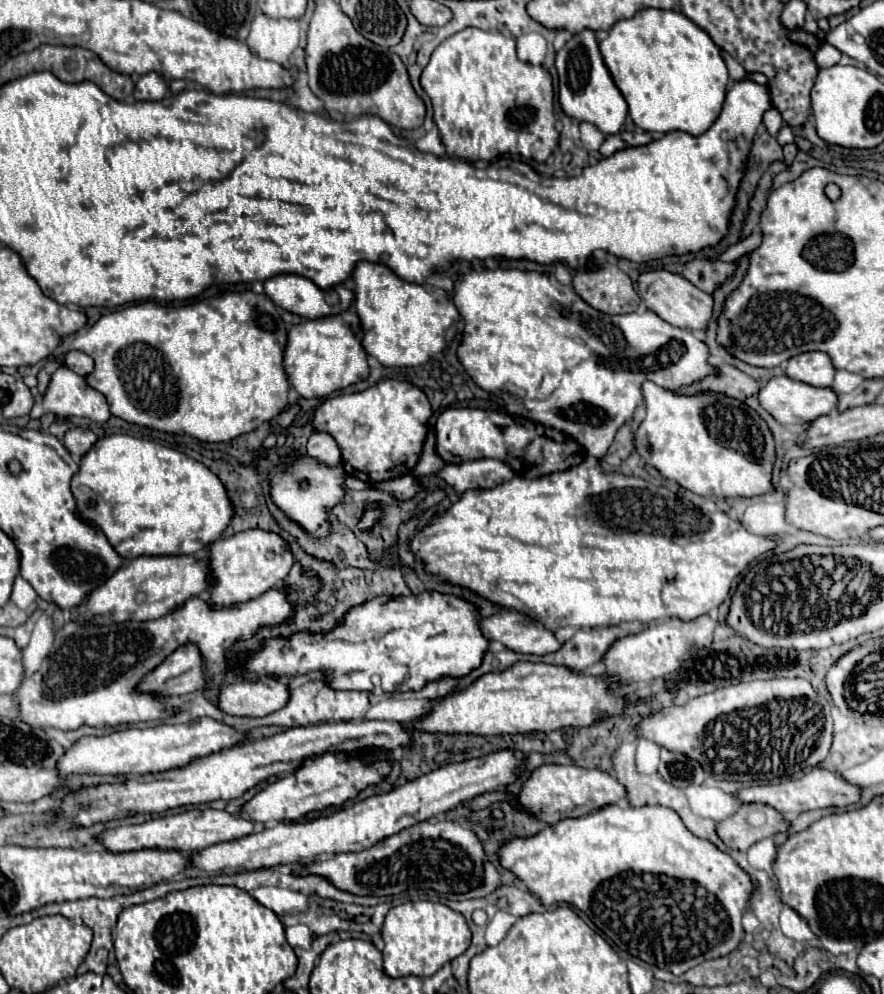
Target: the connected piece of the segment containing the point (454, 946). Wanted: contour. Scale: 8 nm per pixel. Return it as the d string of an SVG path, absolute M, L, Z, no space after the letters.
M415 901L393 907L383 923L383 969L389 977L431 977L445 963L467 951L471 931L465 917L447 905L433 901Z

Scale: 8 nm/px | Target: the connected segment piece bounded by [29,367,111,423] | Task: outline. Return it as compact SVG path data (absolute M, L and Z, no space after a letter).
M59 367L51 379L51 385L39 405L29 413L31 419L39 419L43 413L55 415L75 415L87 417L97 423L105 423L111 413L107 407L107 399L95 389L85 385L85 377L73 373L67 367Z

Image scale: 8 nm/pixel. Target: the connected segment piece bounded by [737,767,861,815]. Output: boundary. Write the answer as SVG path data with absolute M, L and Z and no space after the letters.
M815 767L809 773L805 773L801 779L791 779L791 781L783 781L777 785L763 785L763 787L749 787L749 789L741 789L737 793L737 797L741 797L741 801L745 803L765 803L775 807L777 811L785 813L785 815L797 815L797 813L805 813L811 809L825 809L825 807L847 807L853 803L859 803L861 799L861 787L847 783L841 775Z

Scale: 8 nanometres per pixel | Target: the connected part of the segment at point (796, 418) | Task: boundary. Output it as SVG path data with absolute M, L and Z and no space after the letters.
M787 375L783 377L773 377L765 387L761 387L759 391L759 403L765 411L769 411L779 423L783 425L795 425L795 423L811 423L823 415L829 415L831 411L837 409L839 397L833 389L819 389L819 387L811 387L803 381L795 381Z

